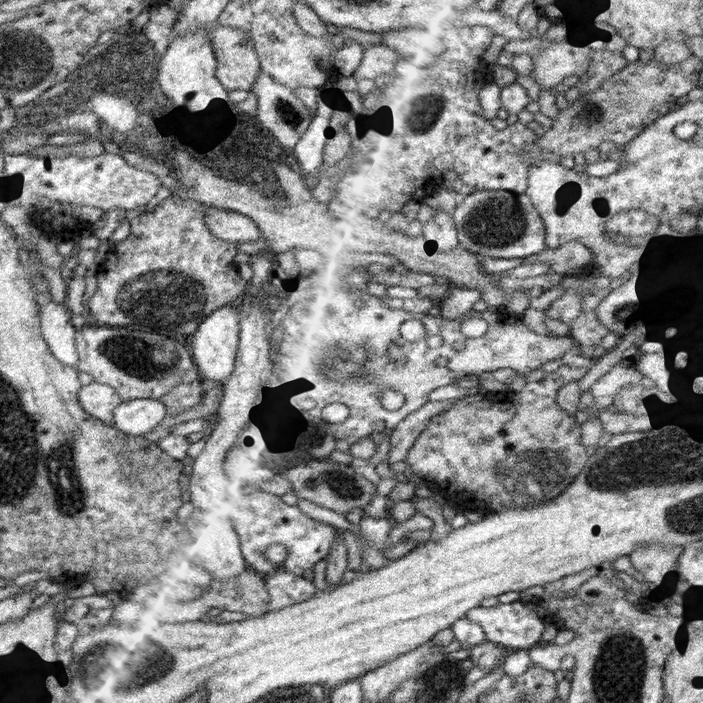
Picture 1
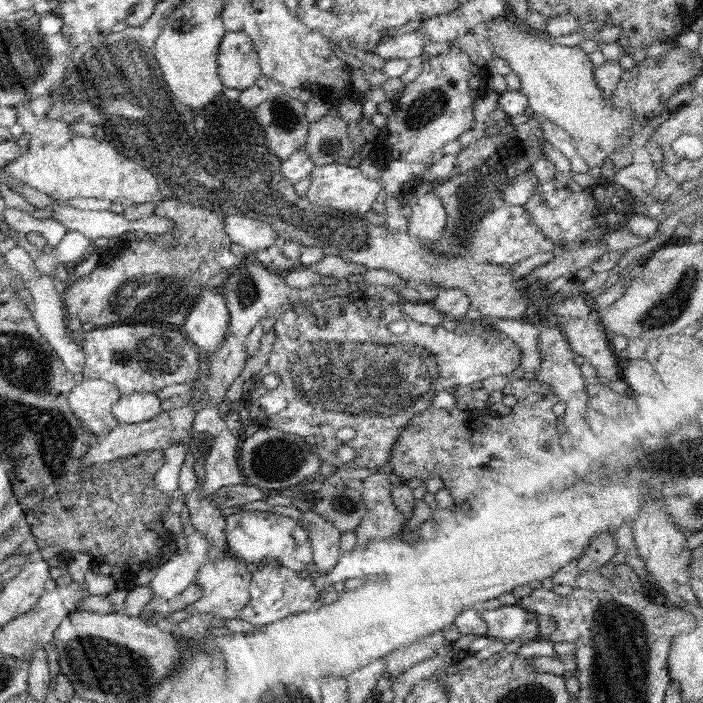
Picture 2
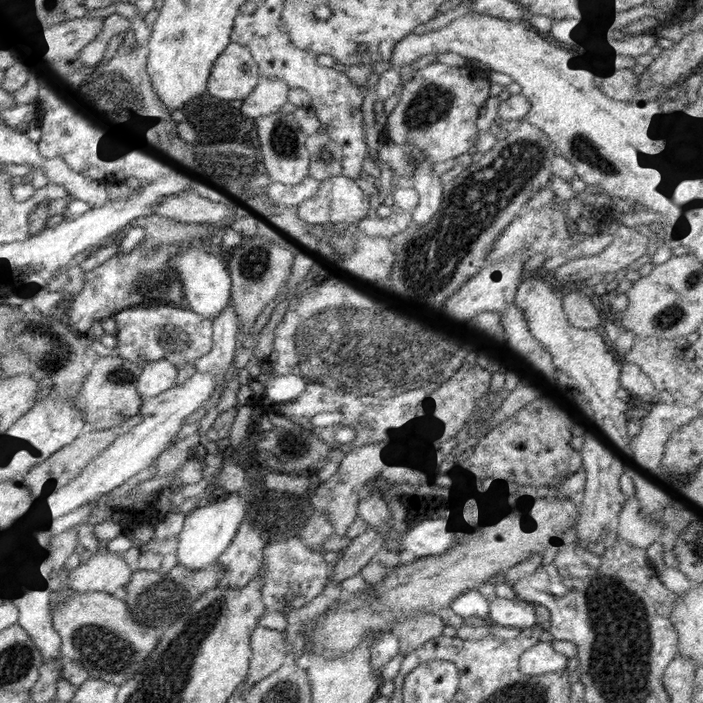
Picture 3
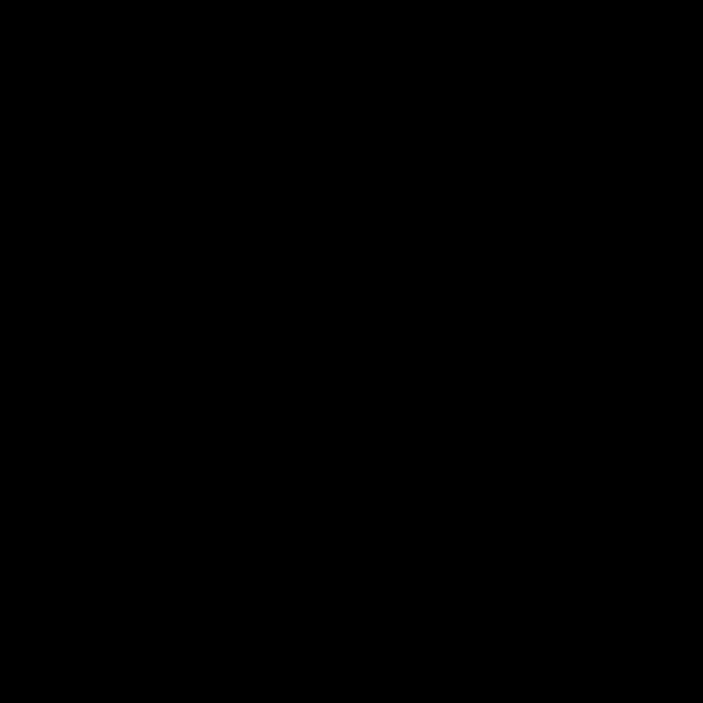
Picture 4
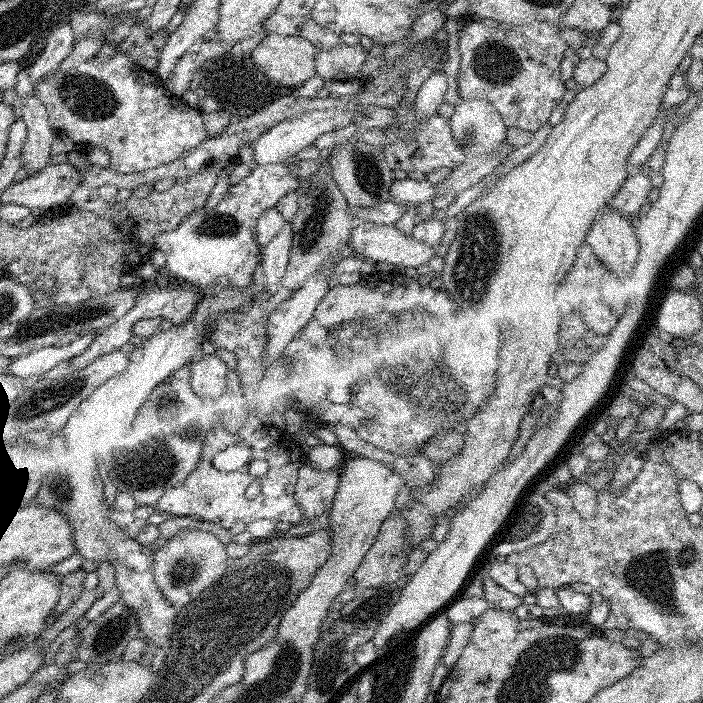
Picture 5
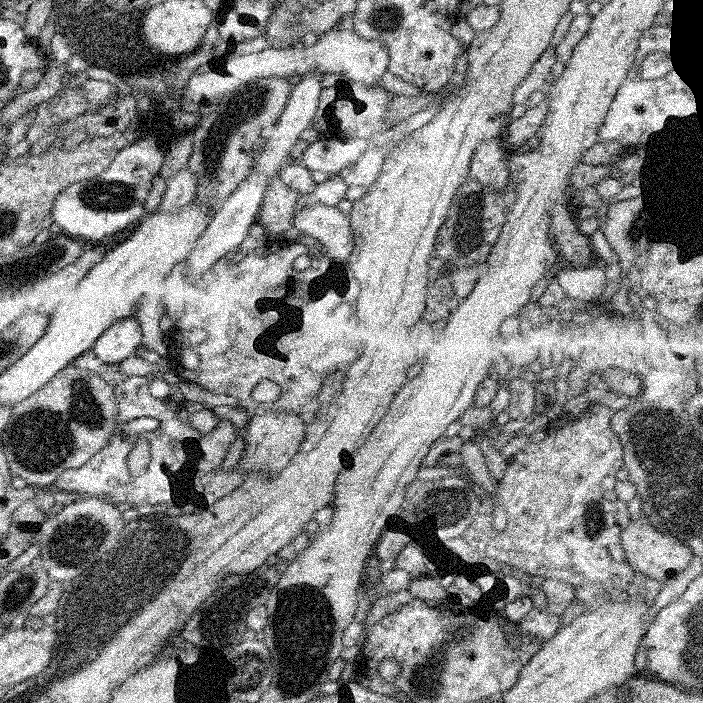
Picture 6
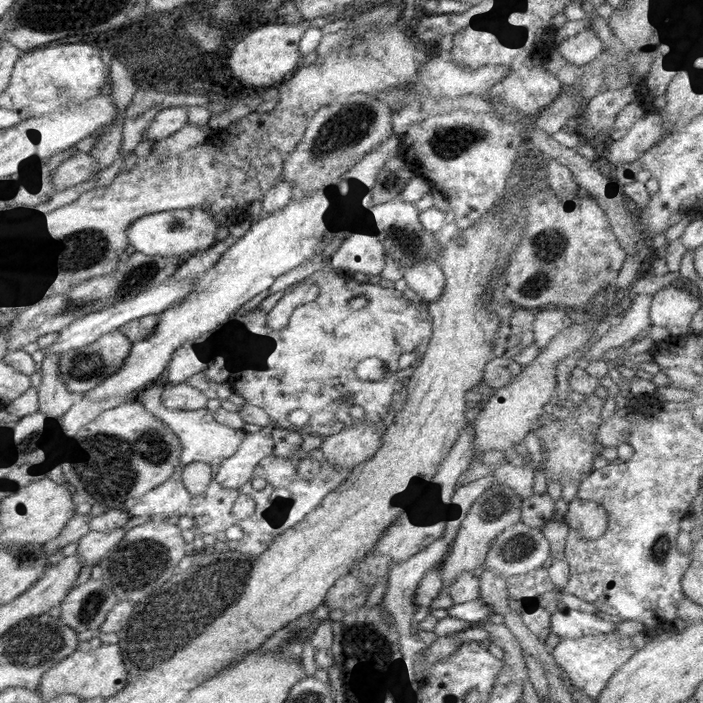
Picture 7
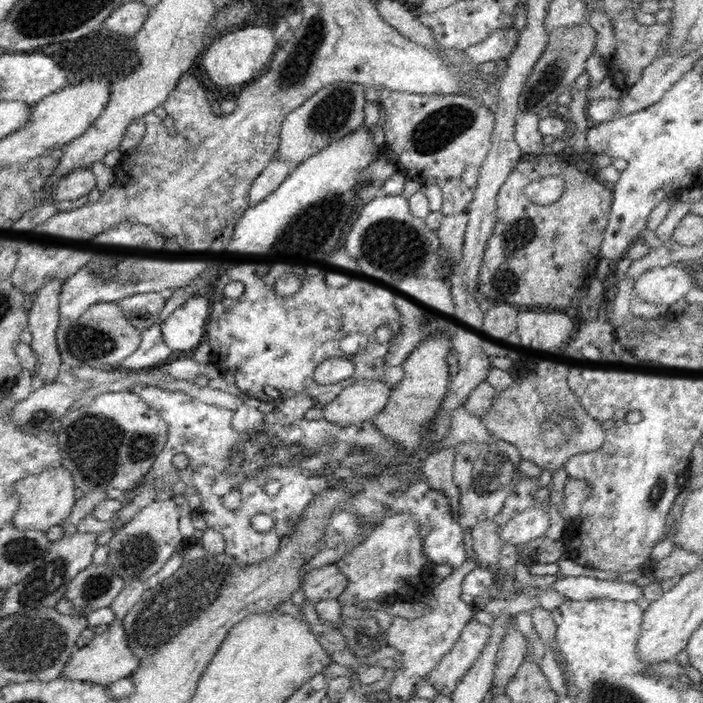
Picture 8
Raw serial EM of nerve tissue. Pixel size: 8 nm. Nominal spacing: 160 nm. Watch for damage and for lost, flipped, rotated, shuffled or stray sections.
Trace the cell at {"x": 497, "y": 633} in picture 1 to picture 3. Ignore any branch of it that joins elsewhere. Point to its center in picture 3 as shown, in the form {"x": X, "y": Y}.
{"x": 514, "y": 612}

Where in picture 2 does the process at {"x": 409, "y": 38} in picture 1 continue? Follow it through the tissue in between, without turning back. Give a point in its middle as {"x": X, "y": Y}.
{"x": 481, "y": 8}

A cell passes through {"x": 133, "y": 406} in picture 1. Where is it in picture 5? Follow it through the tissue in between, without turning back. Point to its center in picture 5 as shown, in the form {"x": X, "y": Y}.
{"x": 207, "y": 377}

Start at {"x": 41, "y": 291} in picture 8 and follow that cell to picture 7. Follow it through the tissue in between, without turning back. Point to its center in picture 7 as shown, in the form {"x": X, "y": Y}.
{"x": 54, "y": 397}

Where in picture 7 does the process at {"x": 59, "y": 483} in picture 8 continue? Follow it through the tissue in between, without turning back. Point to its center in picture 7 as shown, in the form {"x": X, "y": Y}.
{"x": 37, "y": 514}

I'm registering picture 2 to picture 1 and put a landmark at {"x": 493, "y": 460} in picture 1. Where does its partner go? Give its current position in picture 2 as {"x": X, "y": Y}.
{"x": 484, "y": 470}

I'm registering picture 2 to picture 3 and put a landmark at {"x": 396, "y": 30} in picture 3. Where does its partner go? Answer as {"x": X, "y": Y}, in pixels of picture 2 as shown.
{"x": 399, "y": 20}

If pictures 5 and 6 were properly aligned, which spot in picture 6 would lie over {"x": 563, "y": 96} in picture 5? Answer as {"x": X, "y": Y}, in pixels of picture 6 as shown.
{"x": 451, "y": 55}

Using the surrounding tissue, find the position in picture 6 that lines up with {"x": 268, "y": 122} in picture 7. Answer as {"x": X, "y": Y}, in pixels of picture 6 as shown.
{"x": 180, "y": 91}

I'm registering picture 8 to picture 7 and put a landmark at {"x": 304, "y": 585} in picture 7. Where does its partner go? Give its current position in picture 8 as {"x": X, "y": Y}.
{"x": 301, "y": 569}

